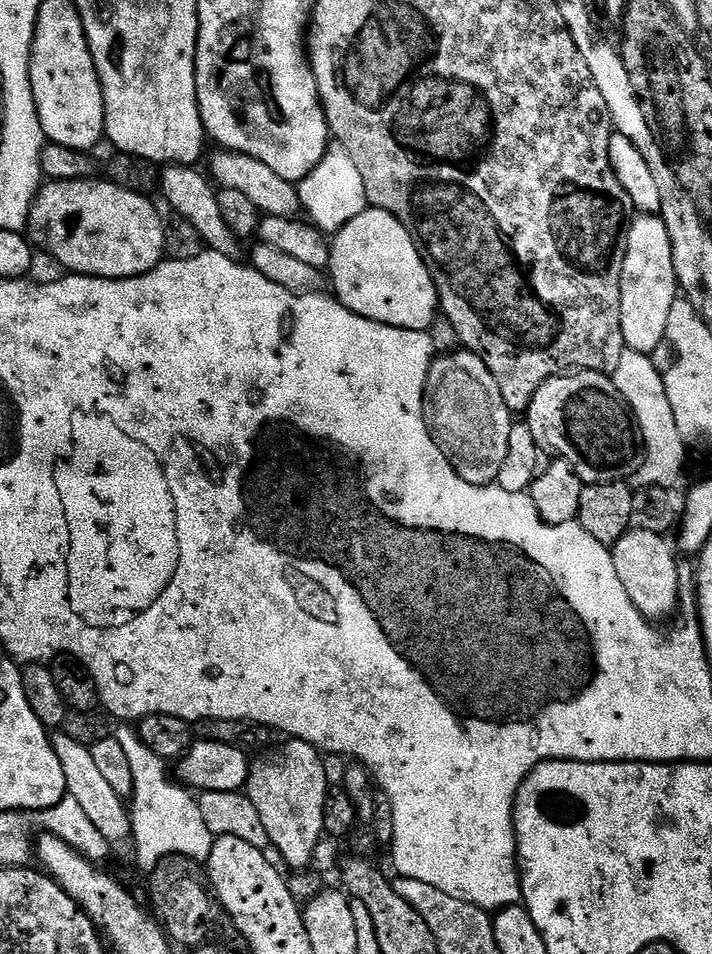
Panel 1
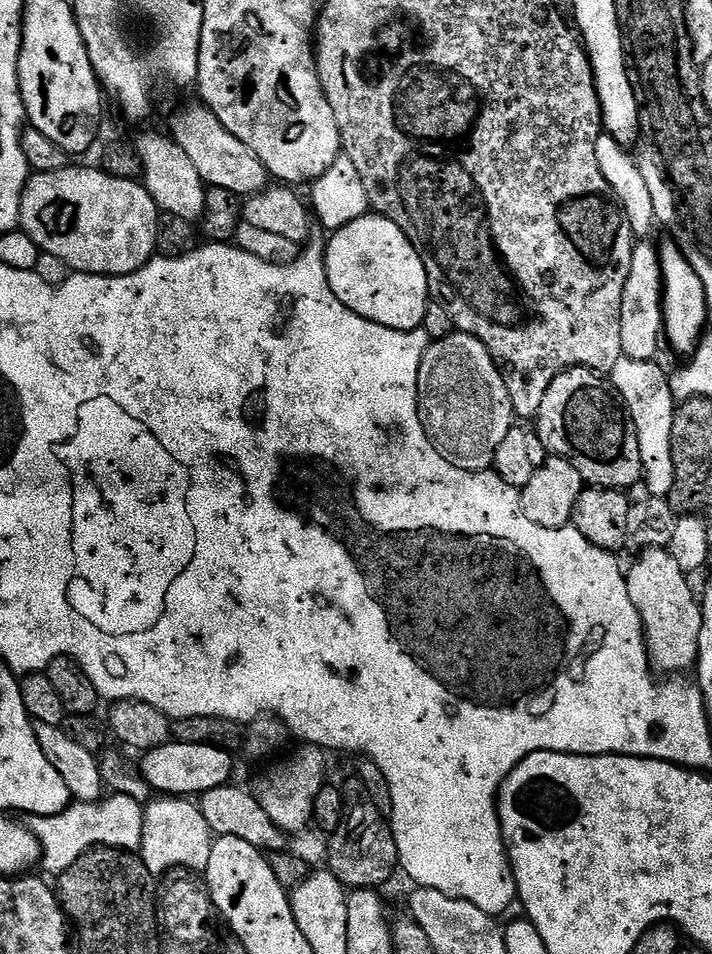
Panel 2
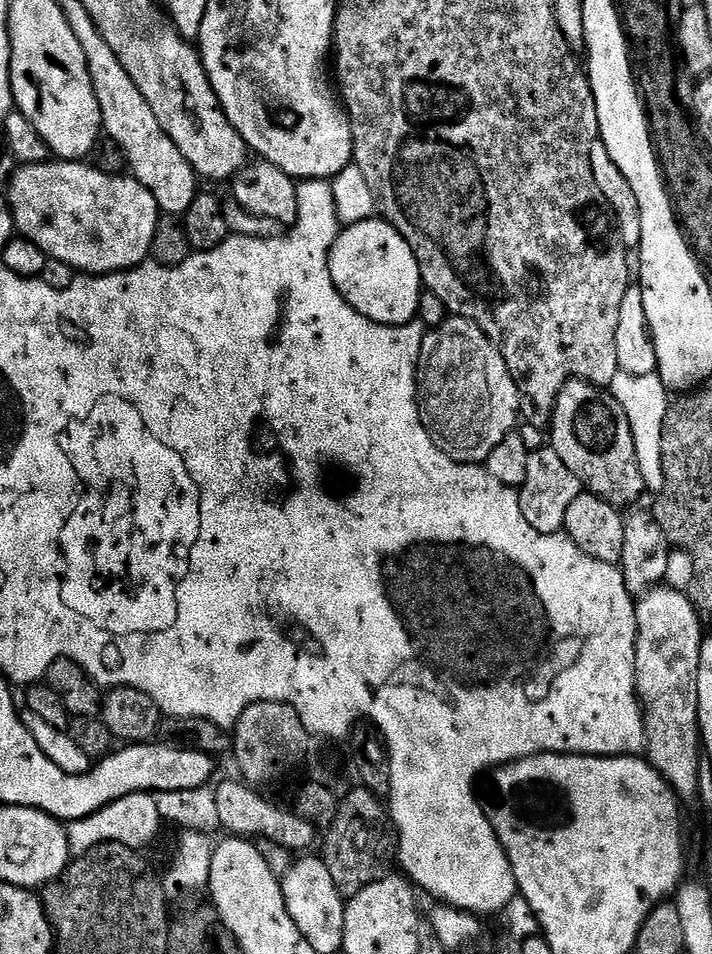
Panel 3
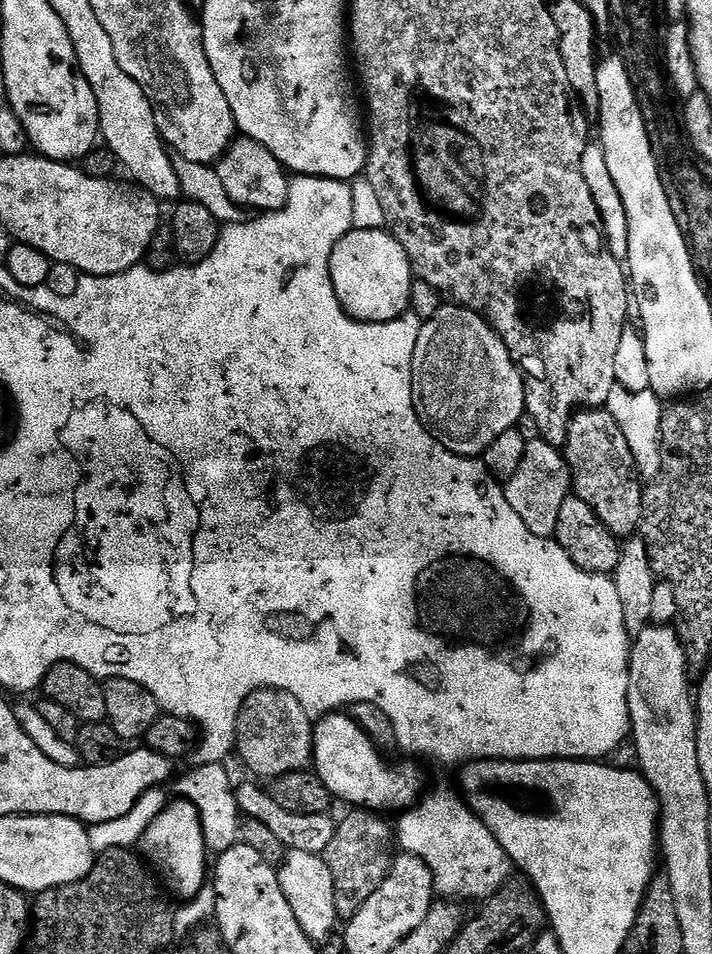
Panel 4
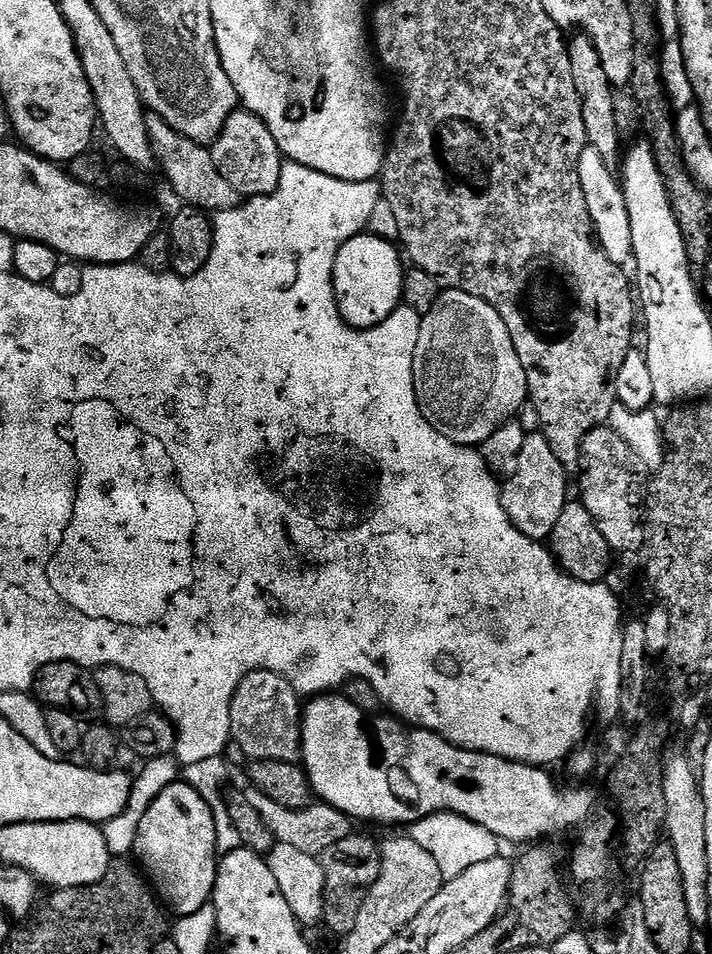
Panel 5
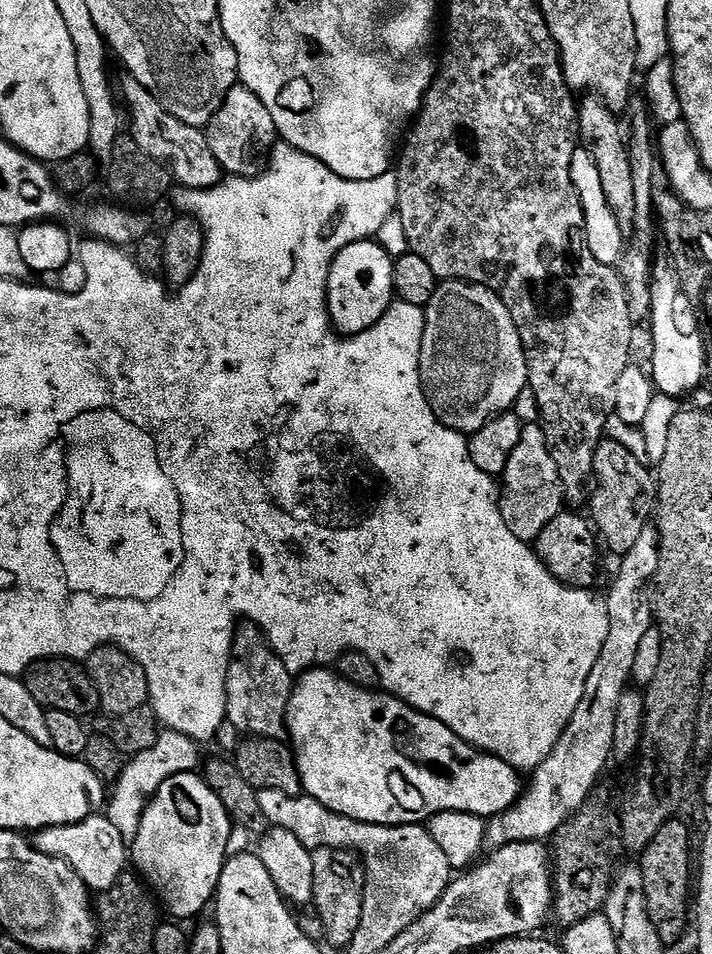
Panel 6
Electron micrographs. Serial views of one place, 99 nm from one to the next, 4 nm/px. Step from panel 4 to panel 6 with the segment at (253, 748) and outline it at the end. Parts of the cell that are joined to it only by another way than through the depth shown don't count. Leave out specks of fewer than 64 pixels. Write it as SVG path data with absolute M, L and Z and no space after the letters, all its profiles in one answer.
M251 622L236 629L232 657L226 670L226 720L245 737L284 740L288 736L288 707L294 674L286 670L282 658L268 645L263 632Z

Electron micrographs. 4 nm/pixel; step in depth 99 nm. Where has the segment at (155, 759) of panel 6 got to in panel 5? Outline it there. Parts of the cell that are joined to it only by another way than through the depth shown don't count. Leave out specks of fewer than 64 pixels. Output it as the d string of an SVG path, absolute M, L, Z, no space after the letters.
M160 756L157 760L147 761L143 766L145 768L140 772L140 780L138 776L138 779L133 783L130 802L126 806L126 810L122 810L122 814L118 814L114 819L107 821L103 825L104 837L108 843L108 848L112 852L113 857L116 858L127 857L132 852L134 838L138 834L139 823L142 822L144 813L146 810L150 810L154 798L158 798L158 794L162 794L162 790L166 790L166 786L177 783L179 776L176 775L180 771L184 771L184 776L182 776L183 783L190 785L191 788L199 788L201 790L220 788L228 780L229 765L224 762L185 764L181 768L181 765L172 756Z

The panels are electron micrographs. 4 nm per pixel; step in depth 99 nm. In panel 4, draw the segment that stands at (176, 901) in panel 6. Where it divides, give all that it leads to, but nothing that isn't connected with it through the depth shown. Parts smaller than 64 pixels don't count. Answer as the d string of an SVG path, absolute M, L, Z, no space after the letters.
M173 799L168 802L150 826L146 827L138 848L151 871L159 877L169 893L172 891L177 896L177 901L187 902L194 899L206 886L204 878L210 872L210 853L204 841L198 812L189 799Z

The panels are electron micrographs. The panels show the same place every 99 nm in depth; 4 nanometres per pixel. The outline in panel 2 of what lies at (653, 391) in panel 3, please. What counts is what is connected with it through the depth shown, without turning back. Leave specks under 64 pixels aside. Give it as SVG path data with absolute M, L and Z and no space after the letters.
M622 358L610 374L610 384L622 401L627 415L634 422L638 434L638 446L644 467L643 483L648 484L648 496L671 497L676 486L676 467L672 457L672 431L678 402L672 397L669 373L650 360Z

